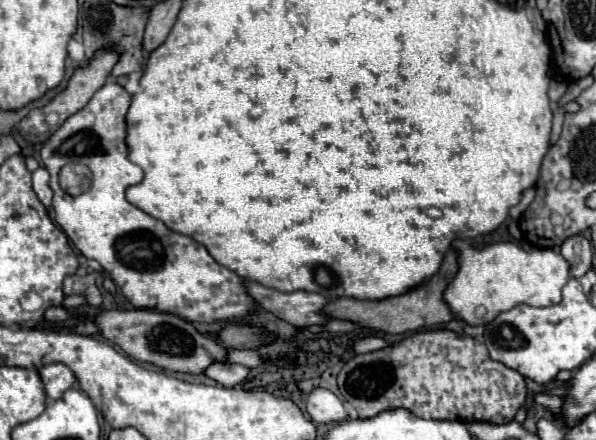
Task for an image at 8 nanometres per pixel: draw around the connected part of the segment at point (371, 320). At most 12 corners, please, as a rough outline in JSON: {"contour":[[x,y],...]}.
{"contour":[[456,250],[436,276],[378,302],[336,298],[322,314],[402,334],[452,320],[442,300],[458,272]]}

